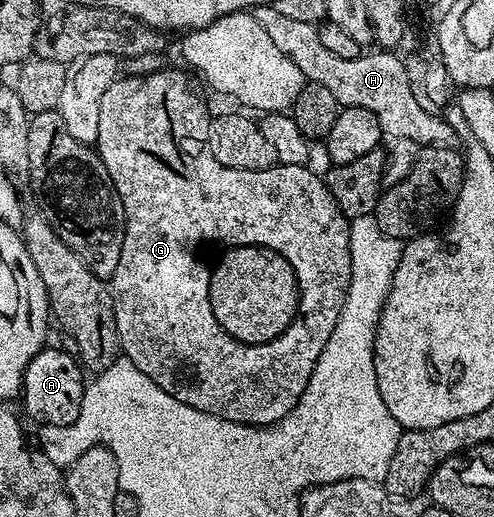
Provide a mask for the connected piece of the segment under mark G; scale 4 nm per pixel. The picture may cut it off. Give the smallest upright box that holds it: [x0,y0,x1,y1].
[96,69,352,427]

